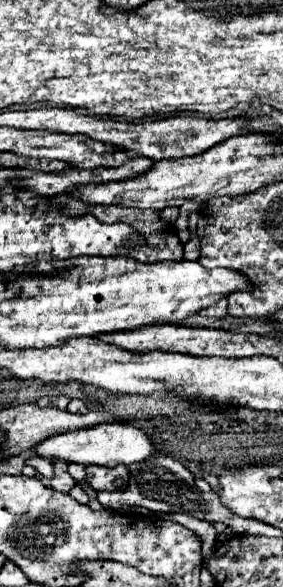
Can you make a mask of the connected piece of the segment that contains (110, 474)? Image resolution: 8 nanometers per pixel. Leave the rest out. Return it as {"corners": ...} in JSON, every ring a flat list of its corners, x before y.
{"corners":[[90,466,86,468,86,478,94,490,122,490,128,484,130,472,128,468,102,468]]}

